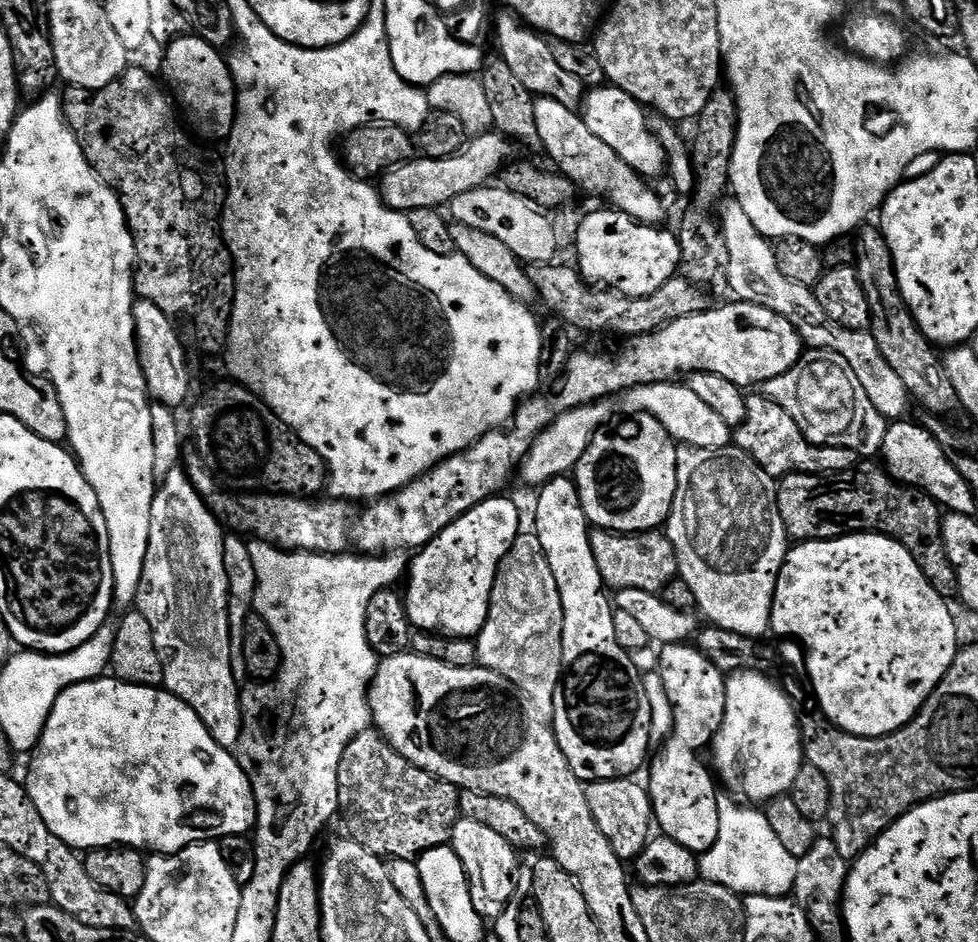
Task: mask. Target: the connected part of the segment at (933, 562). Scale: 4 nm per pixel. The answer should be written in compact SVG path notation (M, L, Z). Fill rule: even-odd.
M860 462L853 471L833 476L791 472L779 481L776 497L782 522L793 541L833 540L854 532L880 532L910 550L940 596L952 598L959 593L946 536L940 533L940 505L919 488L901 486L883 463Z

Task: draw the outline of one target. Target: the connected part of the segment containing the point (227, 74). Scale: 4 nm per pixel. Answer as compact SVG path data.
M181 34L176 39L169 40L163 52L162 80L174 96L176 91L175 99L178 104L180 99L181 104L179 107L184 107L196 119L197 126L202 131L209 132L214 139L223 141L231 136L236 121L236 83L225 53L195 34Z

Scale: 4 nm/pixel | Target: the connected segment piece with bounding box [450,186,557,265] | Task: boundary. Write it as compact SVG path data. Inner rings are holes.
M485 186L466 190L466 194L458 194L450 205L451 219L462 226L470 226L474 230L482 230L486 234L494 234L505 246L510 246L514 254L522 262L547 264L555 261L556 228L548 221L549 213L537 208L534 202L506 190L502 186Z

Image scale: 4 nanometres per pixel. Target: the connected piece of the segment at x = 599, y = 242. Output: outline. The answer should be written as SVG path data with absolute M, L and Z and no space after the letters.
M607 211L590 213L576 232L580 275L593 286L610 288L627 296L654 294L658 286L677 275L680 267L677 233L667 232L664 226L637 224L624 212Z

